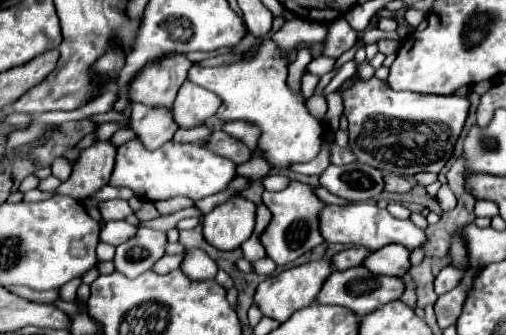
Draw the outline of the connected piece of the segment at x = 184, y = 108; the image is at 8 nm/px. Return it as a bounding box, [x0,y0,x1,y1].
[173,80,221,128]

